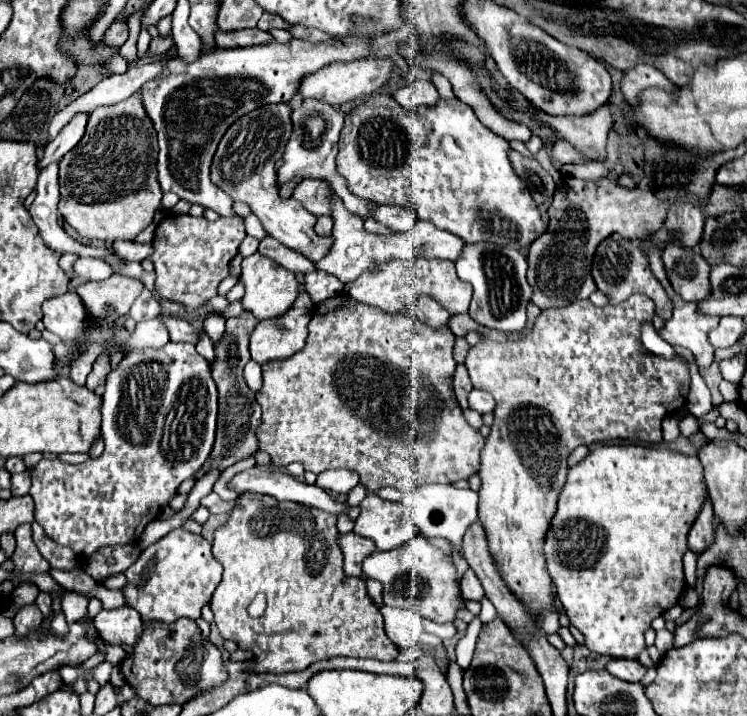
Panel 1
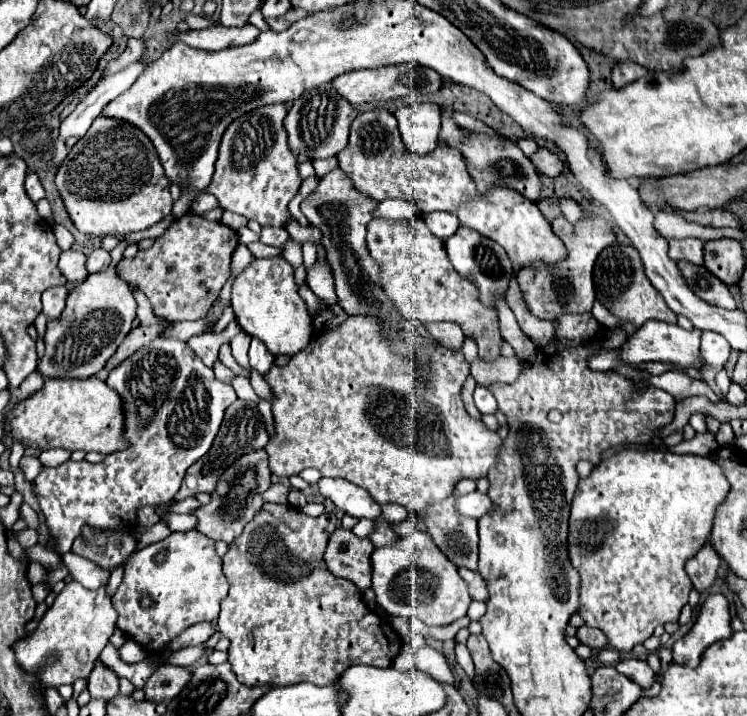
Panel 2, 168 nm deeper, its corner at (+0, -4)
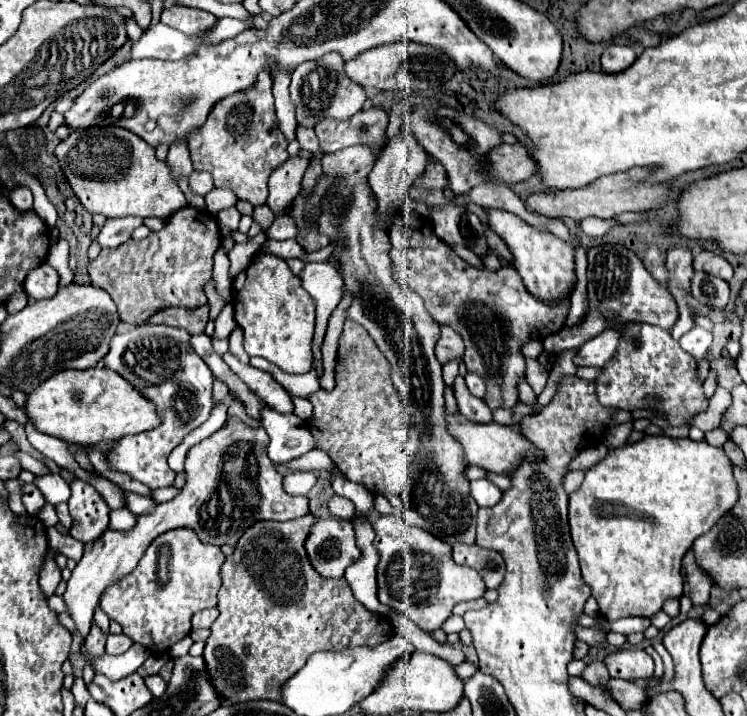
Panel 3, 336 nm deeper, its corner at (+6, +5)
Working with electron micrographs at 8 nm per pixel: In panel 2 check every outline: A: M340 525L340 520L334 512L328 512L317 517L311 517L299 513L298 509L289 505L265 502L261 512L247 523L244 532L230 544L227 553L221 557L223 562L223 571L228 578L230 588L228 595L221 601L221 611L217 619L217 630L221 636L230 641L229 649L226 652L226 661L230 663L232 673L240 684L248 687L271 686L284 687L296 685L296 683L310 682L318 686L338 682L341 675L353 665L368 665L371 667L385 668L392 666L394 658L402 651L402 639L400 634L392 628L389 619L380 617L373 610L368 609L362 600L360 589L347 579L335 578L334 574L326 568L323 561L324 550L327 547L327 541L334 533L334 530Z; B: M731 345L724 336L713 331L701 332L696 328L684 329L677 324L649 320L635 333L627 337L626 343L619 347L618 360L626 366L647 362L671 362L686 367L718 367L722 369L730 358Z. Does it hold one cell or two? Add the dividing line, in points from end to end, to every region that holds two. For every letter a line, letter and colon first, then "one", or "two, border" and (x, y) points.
A: one
B: two, border (701, 332), (698, 359), (703, 366)

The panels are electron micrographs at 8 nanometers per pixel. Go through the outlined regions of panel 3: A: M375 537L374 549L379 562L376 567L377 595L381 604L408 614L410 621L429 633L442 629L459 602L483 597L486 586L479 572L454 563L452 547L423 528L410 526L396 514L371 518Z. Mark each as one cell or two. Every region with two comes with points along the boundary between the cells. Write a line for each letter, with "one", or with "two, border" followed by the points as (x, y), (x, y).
A: one

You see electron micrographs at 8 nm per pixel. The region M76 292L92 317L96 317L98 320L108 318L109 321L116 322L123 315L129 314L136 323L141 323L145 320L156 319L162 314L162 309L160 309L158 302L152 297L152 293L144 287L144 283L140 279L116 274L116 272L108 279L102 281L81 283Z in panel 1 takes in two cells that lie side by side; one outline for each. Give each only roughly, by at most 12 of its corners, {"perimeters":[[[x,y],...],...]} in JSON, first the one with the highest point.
{"perimeters":[[[116,272],[76,289],[92,317],[129,313],[140,279]],[[144,287],[129,316],[136,323],[156,319],[162,309]]]}

